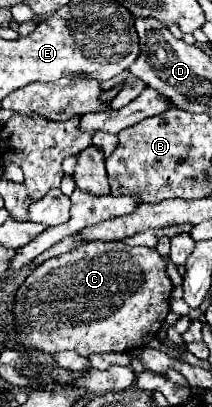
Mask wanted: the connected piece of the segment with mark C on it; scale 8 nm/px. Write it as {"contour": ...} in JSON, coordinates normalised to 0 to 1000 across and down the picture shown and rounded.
{"contour":[[[415,595],[321,624],[217,639],[123,683],[75,717],[75,811],[113,850],[226,870],[283,860],[349,860],[377,875],[425,875],[443,865],[604,865],[679,855],[717,830],[736,830],[802,767],[802,717],[811,693],[745,614],[604,604],[585,595]]]}

